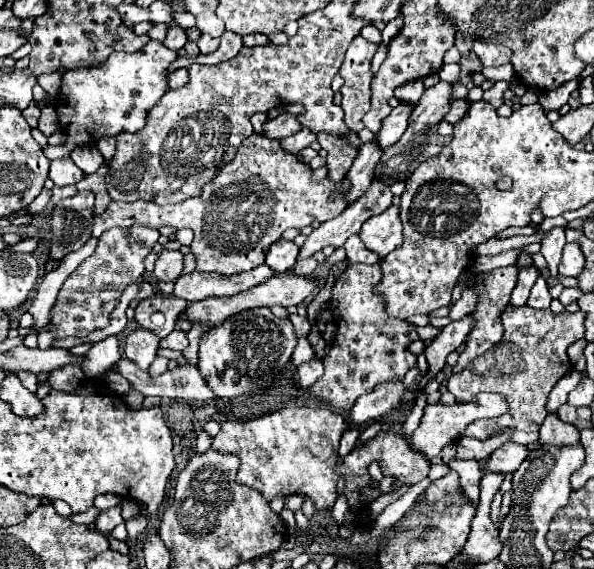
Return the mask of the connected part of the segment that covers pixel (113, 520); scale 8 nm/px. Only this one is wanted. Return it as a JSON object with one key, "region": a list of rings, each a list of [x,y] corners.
{"region":[[[117,505],[117,507],[111,507],[109,511],[103,511],[103,513],[97,515],[97,519],[95,519],[95,529],[97,529],[101,535],[109,537],[111,531],[113,531],[119,523],[123,523],[123,517],[121,517],[121,507]]]}

